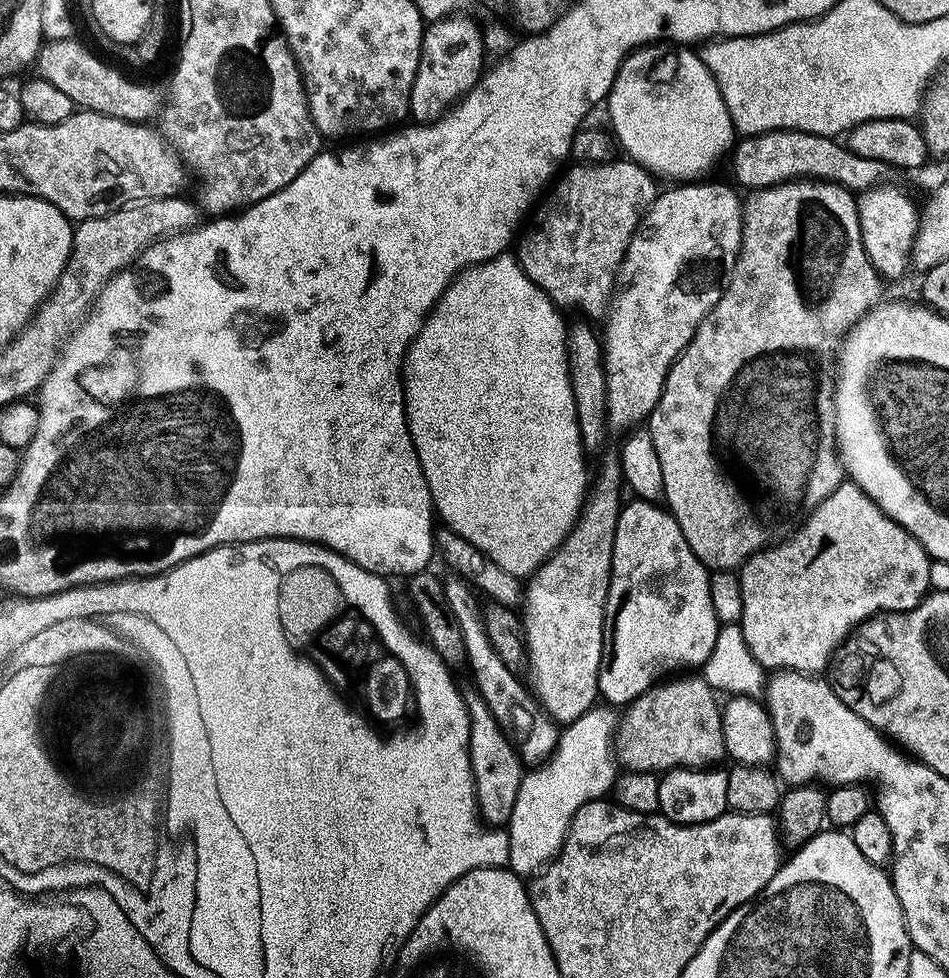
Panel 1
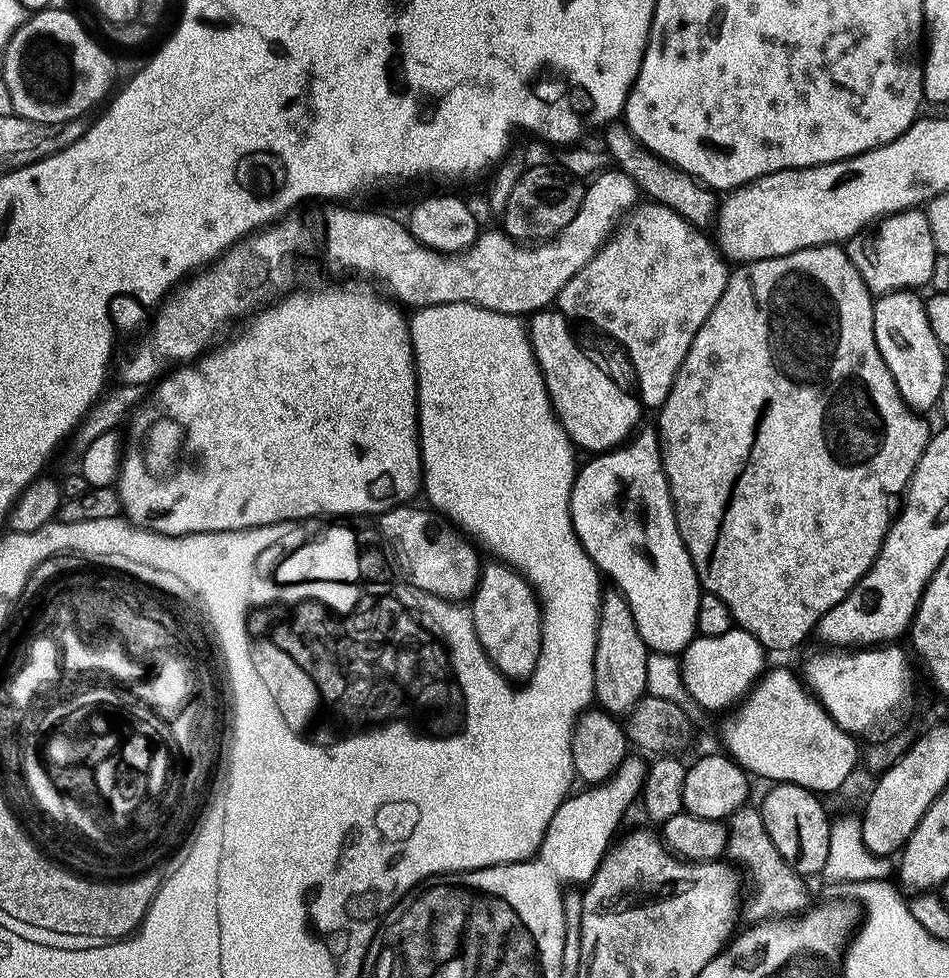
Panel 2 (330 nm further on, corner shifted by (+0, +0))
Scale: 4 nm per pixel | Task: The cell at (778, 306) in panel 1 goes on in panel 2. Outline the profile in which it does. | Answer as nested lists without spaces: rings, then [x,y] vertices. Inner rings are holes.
[[[819,244],[813,248],[794,250],[785,256],[775,256],[774,258],[766,258],[765,260],[757,260],[755,262],[744,262],[737,268],[740,269],[737,272],[735,269],[729,275],[726,282],[726,290],[722,290],[722,298],[718,298],[714,310],[710,310],[706,322],[702,322],[698,334],[694,334],[694,342],[690,342],[690,350],[686,350],[686,358],[670,386],[670,394],[666,398],[664,405],[658,410],[657,416],[660,417],[656,420],[654,431],[660,437],[660,461],[666,474],[666,482],[668,483],[670,498],[672,499],[674,514],[676,515],[676,525],[680,531],[680,537],[684,540],[686,550],[692,559],[696,577],[700,579],[701,589],[714,594],[718,598],[722,598],[722,602],[726,602],[726,606],[730,610],[733,621],[743,628],[745,632],[753,636],[769,653],[788,652],[791,648],[798,647],[808,635],[810,637],[813,635],[816,625],[820,623],[824,615],[834,606],[838,606],[838,602],[842,602],[842,598],[846,598],[848,591],[867,574],[869,566],[876,560],[878,550],[884,541],[884,535],[888,533],[888,527],[891,526],[894,519],[894,509],[897,507],[898,497],[907,489],[908,482],[912,479],[912,472],[918,466],[918,462],[928,445],[930,431],[928,432],[928,424],[924,421],[924,418],[917,415],[913,409],[905,404],[904,399],[900,397],[898,386],[894,382],[894,378],[878,350],[878,342],[874,338],[873,293],[869,292],[866,282],[862,282],[862,274],[858,274],[854,262],[850,262],[848,253],[843,247],[835,244]]]

